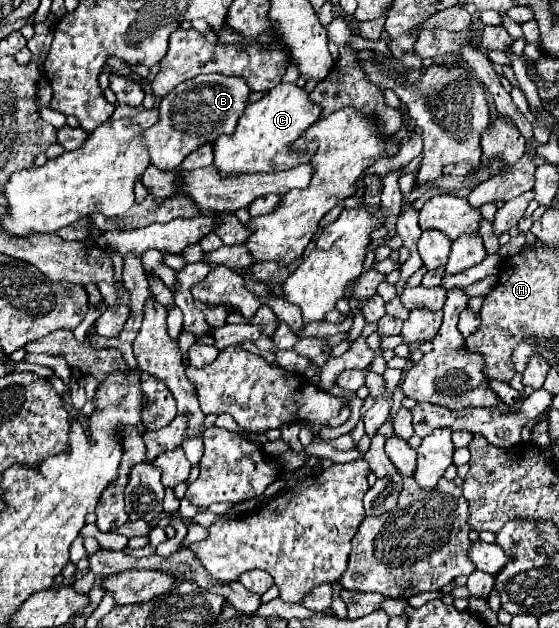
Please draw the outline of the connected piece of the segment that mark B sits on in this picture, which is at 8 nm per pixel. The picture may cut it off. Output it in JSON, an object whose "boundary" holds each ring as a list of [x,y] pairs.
{"boundary":[[[199,74],[175,86],[159,104],[159,120],[141,132],[141,140],[159,170],[179,168],[181,160],[201,144],[213,142],[221,134],[233,134],[239,116],[249,104],[251,88],[241,76]]]}

